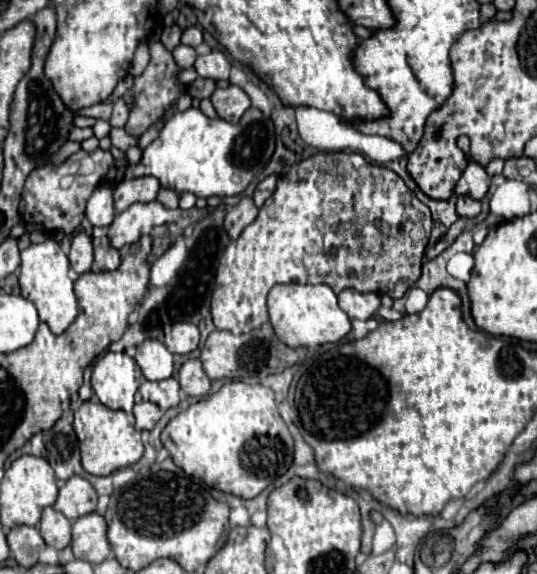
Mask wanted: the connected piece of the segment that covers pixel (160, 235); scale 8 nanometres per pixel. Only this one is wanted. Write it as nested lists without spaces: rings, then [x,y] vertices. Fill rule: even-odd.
[[[159,201],[133,203],[129,209],[115,215],[113,223],[107,229],[107,237],[109,237],[109,241],[115,249],[121,249],[123,245],[131,245],[133,241],[139,241],[141,235],[151,235],[153,237],[153,249],[151,249],[151,255],[149,255],[149,263],[155,263],[173,245],[173,241],[183,233],[183,229],[189,227],[191,223],[199,221],[201,215],[205,215],[205,211],[197,209],[197,207],[193,207],[189,211],[183,211],[183,209],[171,211],[171,209],[165,209]]]

